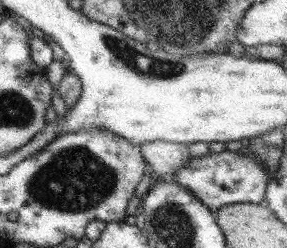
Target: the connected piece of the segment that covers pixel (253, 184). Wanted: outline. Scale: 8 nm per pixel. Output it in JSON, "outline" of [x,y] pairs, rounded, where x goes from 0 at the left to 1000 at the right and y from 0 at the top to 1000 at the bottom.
{"outline":[[[784,605],[662,637],[645,673],[631,673],[610,706],[582,726],[652,750],[686,798],[742,859],[784,827],[822,819],[920,823],[930,742],[944,714],[916,653],[902,653],[875,613],[808,613]]]}

